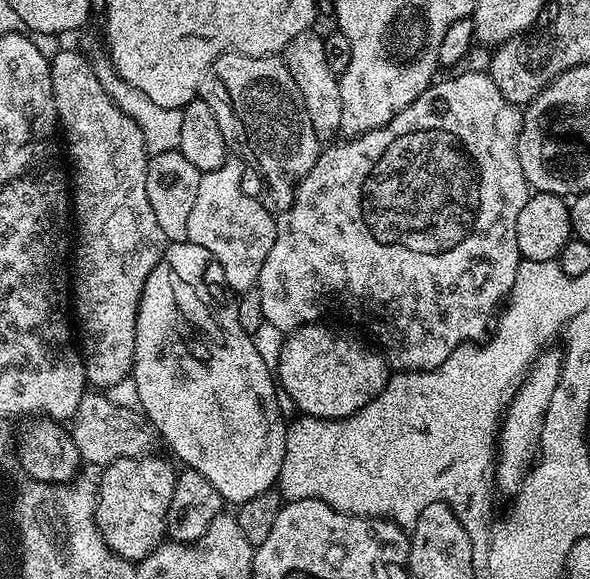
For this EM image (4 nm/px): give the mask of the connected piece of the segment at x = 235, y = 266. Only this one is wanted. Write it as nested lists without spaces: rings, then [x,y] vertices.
[[[236,159],[225,161],[218,171],[201,173],[198,195],[186,223],[188,240],[210,251],[212,258],[222,267],[224,285],[236,295],[255,289],[262,263],[266,263],[266,255],[270,255],[270,247],[274,247],[276,234],[273,214],[244,190],[240,182],[243,173],[246,173],[245,166]]]

